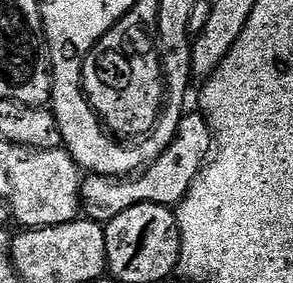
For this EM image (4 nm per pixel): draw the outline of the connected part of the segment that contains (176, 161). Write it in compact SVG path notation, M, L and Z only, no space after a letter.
M184 115L177 126L176 136L168 143L165 152L157 157L135 177L126 180L96 179L95 190L82 199L82 213L92 222L108 224L128 208L139 203L155 203L170 208L180 205L204 169L205 156L212 153L215 136L204 115Z

